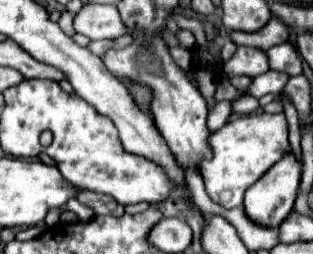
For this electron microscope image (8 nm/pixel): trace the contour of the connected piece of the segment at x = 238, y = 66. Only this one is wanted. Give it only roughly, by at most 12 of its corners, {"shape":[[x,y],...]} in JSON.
{"shape":[[236,49],[224,73],[256,77],[268,71],[260,49]]}

